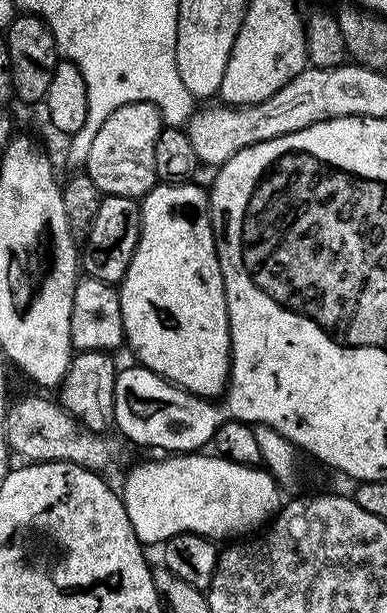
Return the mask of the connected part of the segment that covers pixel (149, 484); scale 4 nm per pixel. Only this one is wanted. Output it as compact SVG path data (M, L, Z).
M213 452L153 457L157 458L139 463L126 476L125 490L123 489L123 501L127 516L131 520L131 528L135 528L135 536L142 544L164 544L177 534L202 534L204 538L214 540L233 540L238 536L249 536L258 528L264 527L283 505L281 490L277 487L280 486L278 479L261 466L235 464Z

